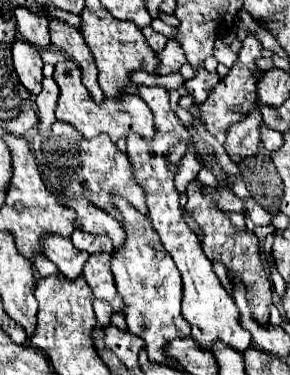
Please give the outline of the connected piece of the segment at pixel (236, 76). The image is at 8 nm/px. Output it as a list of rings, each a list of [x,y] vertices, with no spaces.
[[[247,35],[247,37],[243,39],[243,47],[241,47],[241,51],[239,51],[239,55],[237,55],[235,65],[233,65],[233,67],[229,69],[229,73],[213,87],[213,91],[211,91],[209,97],[207,97],[207,101],[199,105],[199,111],[201,111],[199,119],[203,121],[205,129],[207,129],[211,135],[227,133],[233,123],[237,123],[237,121],[241,121],[243,117],[247,117],[247,115],[253,111],[253,107],[257,105],[257,101],[259,101],[259,97],[257,97],[257,81],[259,81],[261,69],[257,67],[255,61],[261,57],[261,49],[263,49],[261,41],[259,41],[257,37],[253,37],[253,35]]]

